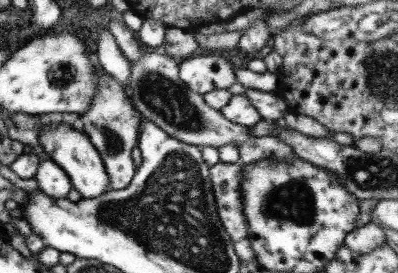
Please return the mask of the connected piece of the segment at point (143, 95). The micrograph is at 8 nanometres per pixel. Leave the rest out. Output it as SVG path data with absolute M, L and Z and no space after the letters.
M152 48L144 57L130 61L132 81L129 82L129 89L133 92L132 104L142 116L155 122L169 136L198 147L213 146L217 149L235 142L238 148L253 137L249 134L249 127L227 120L219 110L205 104L203 95L183 84L179 79L179 65L179 59Z

